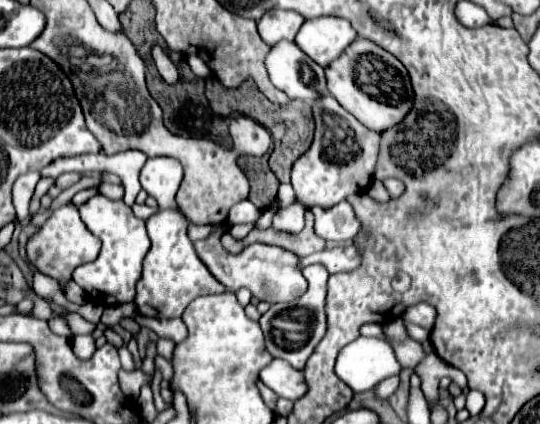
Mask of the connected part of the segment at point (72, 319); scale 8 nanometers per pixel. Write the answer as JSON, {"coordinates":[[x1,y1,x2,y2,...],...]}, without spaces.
{"coordinates":[[68,312,68,314,62,314,62,318,66,320,66,324,70,326,70,330,72,330,74,336,76,336,76,334,90,334,90,332,94,330,94,324,88,322,88,320,84,320,80,314]]}

